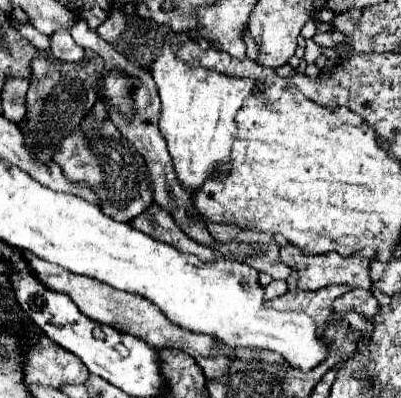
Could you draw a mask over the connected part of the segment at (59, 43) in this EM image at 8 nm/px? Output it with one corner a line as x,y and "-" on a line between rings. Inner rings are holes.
59,32
59,34
53,34
51,38
51,52
57,60
61,62
81,62
83,60
83,48
77,46
71,38
71,34
67,32

